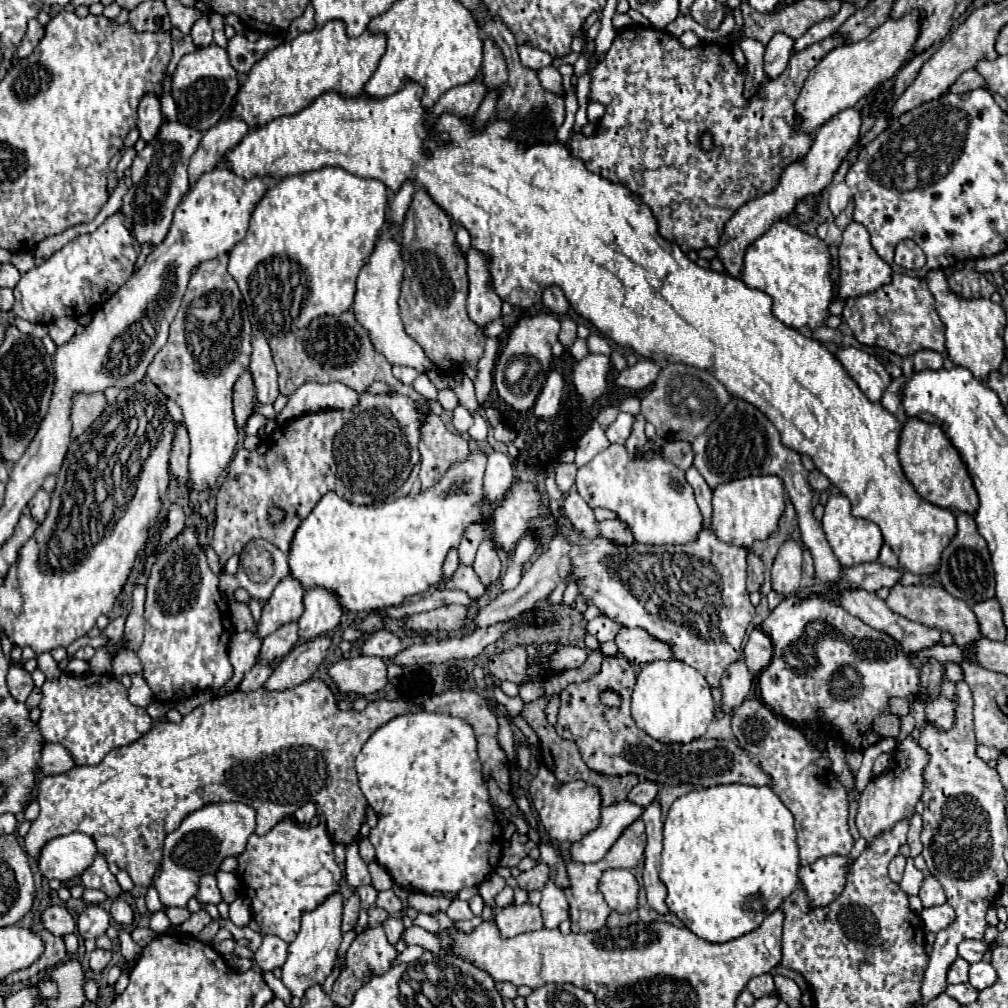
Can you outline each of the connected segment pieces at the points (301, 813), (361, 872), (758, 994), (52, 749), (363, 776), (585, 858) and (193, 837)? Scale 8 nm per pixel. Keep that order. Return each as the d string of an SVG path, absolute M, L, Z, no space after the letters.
M308 802L308 804L304 804L302 808L298 808L296 812L294 812L294 818L298 820L298 822L310 822L312 818L316 816L316 804L314 802Z
M350 844L350 848L346 848L346 880L354 888L370 884L370 872L366 868L366 862L360 858L356 844Z
M762 974L762 976L754 976L746 988L754 994L754 998L764 998L764 996L774 996L774 980L772 974Z
M46 742L42 748L42 758L38 760L38 770L46 776L56 776L64 774L74 768L74 760L70 758L70 752L62 748L62 744L50 744Z
M432 712L398 716L380 726L362 746L356 756L356 774L362 794L380 816L376 828L370 832L370 842L376 848L376 862L388 870L394 884L408 892L458 894L462 888L476 886L494 872L502 856L502 828L496 822L496 812L476 752L474 730L468 722Z
M622 800L616 802L612 806L602 808L602 820L600 826L596 830L592 830L590 834L586 834L580 842L570 844L570 854L574 856L574 860L590 864L590 862L598 862L606 856L606 852L612 848L612 844L620 838L620 834L642 816L644 808L630 802L630 800Z
M216 802L192 812L182 820L180 828L166 836L164 858L160 874L154 878L154 886L160 894L160 902L166 908L186 908L188 900L196 896L200 878L204 874L216 874L220 864L228 856L240 856L246 850L246 840L254 832L256 812L244 802Z

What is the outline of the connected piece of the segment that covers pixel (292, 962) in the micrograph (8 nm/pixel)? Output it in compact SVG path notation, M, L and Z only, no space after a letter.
M340 892L332 894L316 910L306 912L302 916L302 928L300 928L296 940L288 944L288 958L282 966L282 982L294 996L302 998L310 986L324 984L324 980L332 974L332 970L336 966L336 952L342 942L340 922L342 922L342 896L340 896Z

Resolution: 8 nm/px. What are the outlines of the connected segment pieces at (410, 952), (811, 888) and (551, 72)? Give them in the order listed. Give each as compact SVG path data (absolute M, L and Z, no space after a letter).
M408 945L407 948L398 954L398 956L392 962L392 965L398 965L401 963L410 964L410 962L418 962L420 960L424 949L416 945Z
M826 856L798 870L800 888L806 892L808 906L812 910L824 908L840 896L850 862L852 860L848 856Z
M554 66L542 68L542 70L538 72L538 78L540 78L540 82L544 80L544 90L548 90L548 92L552 92L552 94L562 94L560 72L558 72Z

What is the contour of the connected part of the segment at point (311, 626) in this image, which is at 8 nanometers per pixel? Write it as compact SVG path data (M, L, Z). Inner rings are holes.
M312 588L304 594L304 612L298 620L298 634L302 640L312 640L320 634L334 630L340 622L342 608L330 592L322 592L322 588Z

